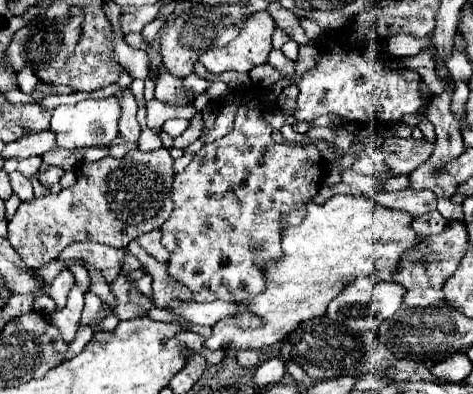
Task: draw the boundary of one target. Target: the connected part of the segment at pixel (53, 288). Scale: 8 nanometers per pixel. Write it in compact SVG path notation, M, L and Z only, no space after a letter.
M61 270L55 278L55 282L47 288L47 296L51 296L57 304L57 310L63 310L65 308L65 302L67 302L67 294L73 286L73 276L69 270Z

